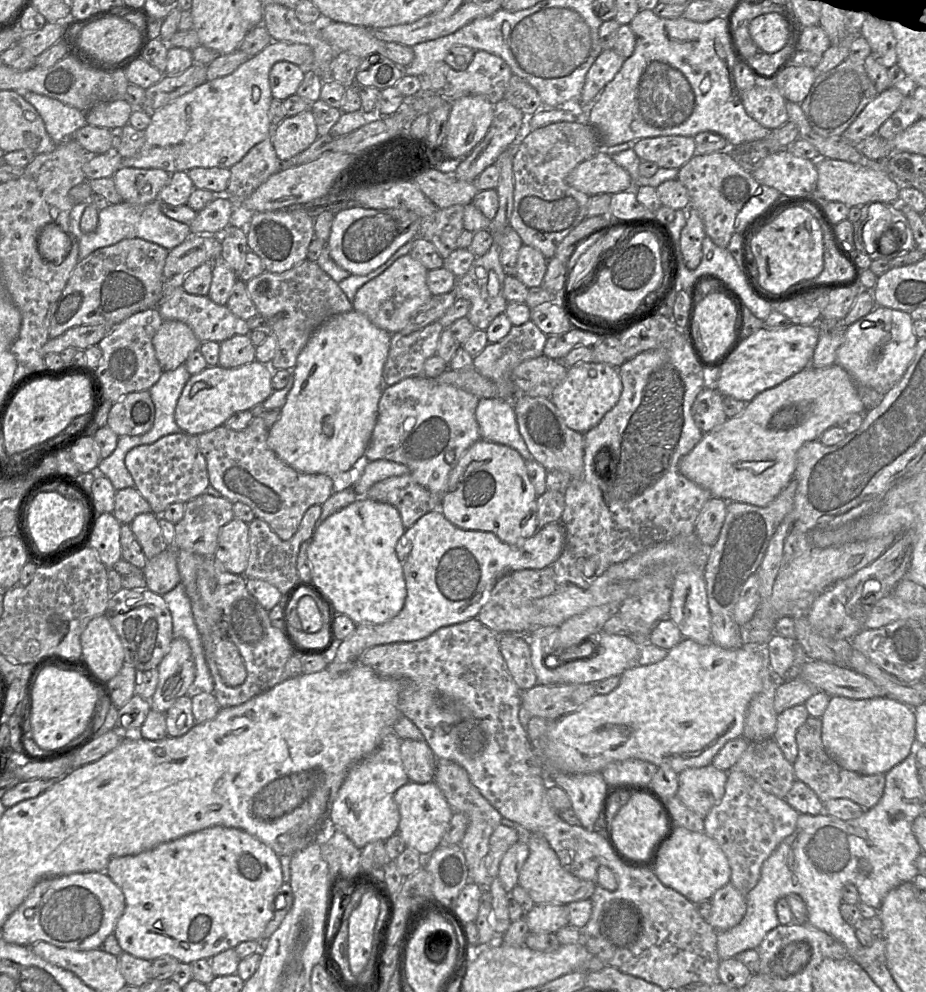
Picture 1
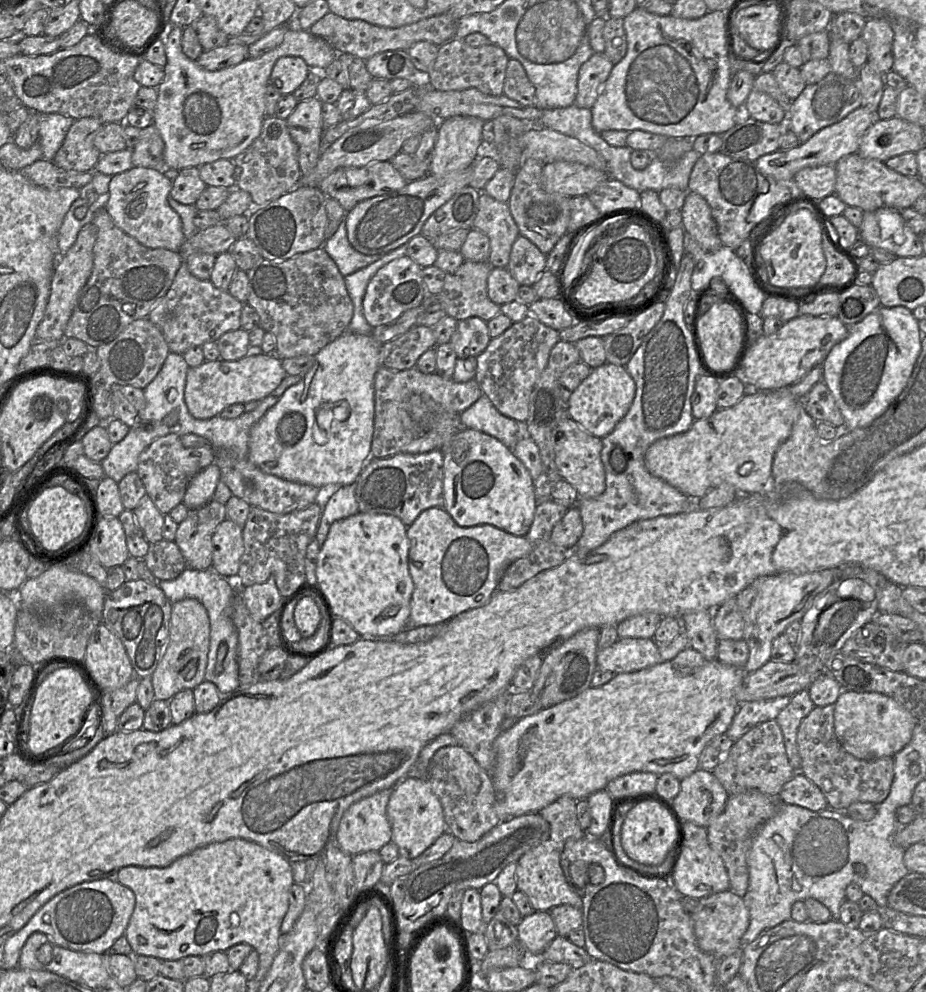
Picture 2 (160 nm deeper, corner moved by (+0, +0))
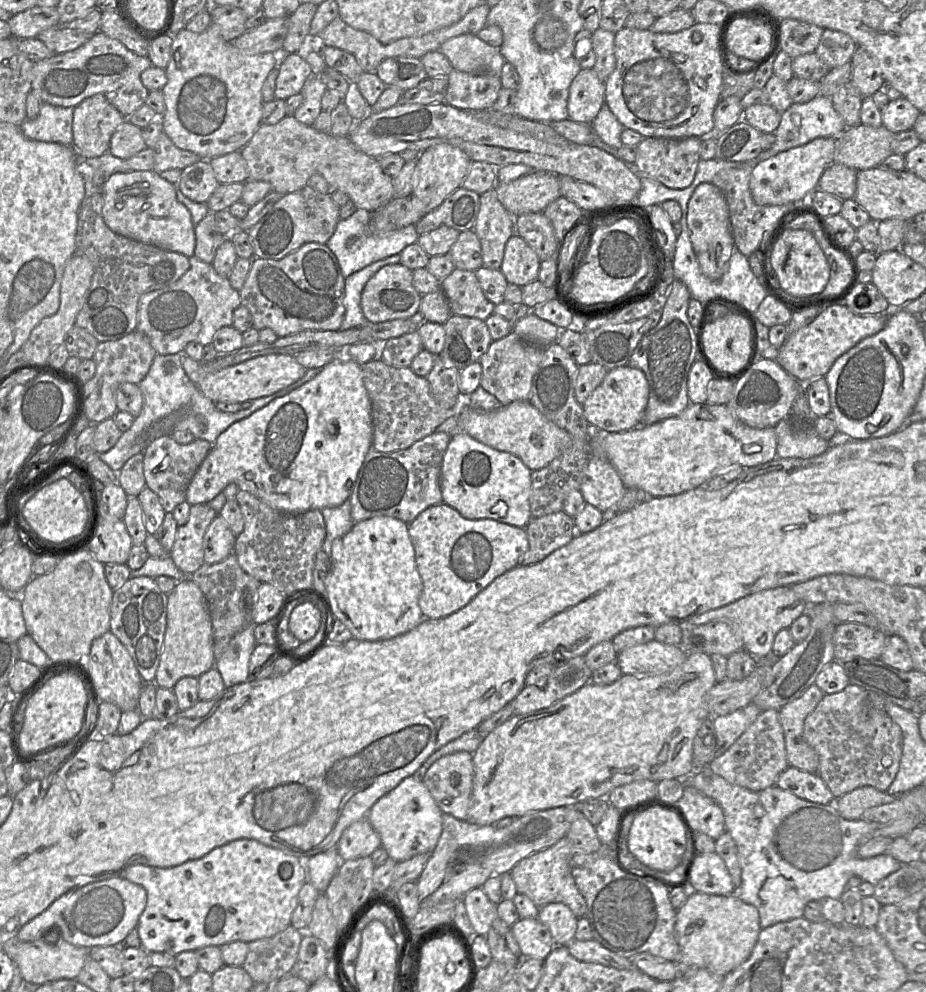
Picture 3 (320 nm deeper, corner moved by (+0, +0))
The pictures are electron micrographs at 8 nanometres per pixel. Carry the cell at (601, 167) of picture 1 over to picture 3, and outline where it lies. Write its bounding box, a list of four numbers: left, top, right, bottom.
[494,171,561,217]

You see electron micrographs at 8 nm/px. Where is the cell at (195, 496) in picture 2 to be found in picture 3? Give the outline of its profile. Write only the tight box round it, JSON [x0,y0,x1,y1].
[185,358,372,513]

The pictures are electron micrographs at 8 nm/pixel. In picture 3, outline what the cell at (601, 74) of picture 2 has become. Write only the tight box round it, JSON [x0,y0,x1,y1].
[569,68,605,124]

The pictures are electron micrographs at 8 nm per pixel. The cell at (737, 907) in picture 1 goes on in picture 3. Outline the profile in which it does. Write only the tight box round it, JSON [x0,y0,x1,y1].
[674,892,761,976]

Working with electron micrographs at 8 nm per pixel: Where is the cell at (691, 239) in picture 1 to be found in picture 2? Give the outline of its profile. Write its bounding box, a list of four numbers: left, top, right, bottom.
[573,253,701,553]

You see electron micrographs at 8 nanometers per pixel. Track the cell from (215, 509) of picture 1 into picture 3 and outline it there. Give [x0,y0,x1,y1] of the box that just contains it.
[170,504,216,576]

